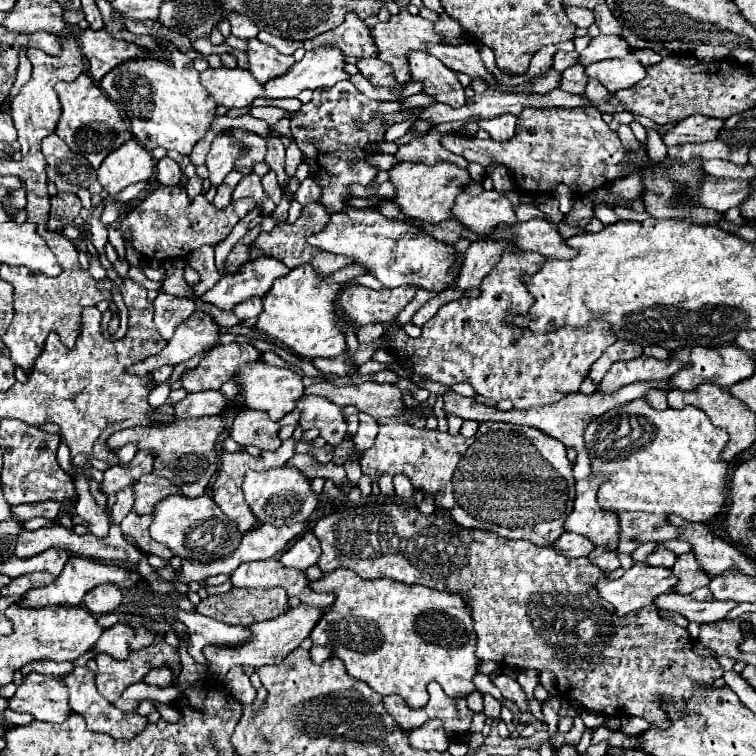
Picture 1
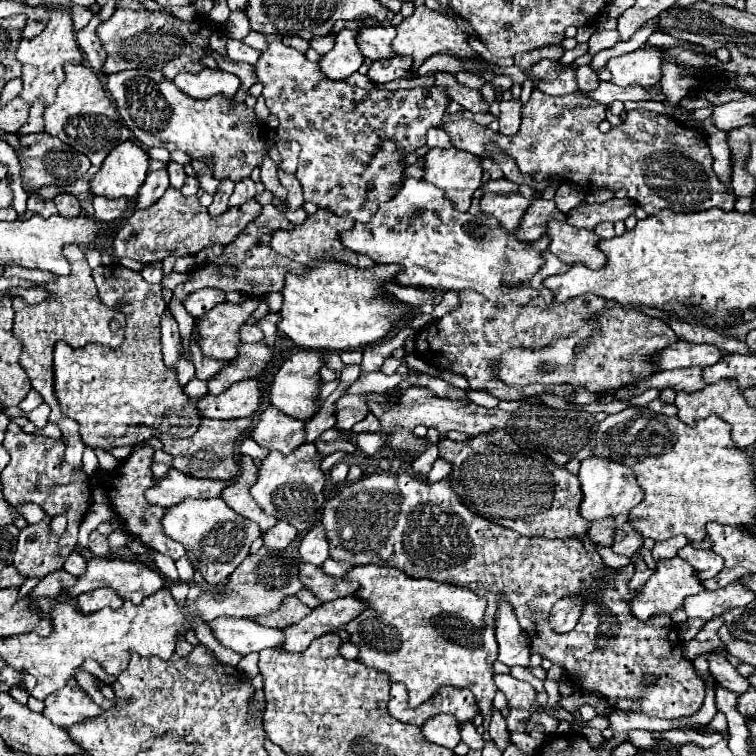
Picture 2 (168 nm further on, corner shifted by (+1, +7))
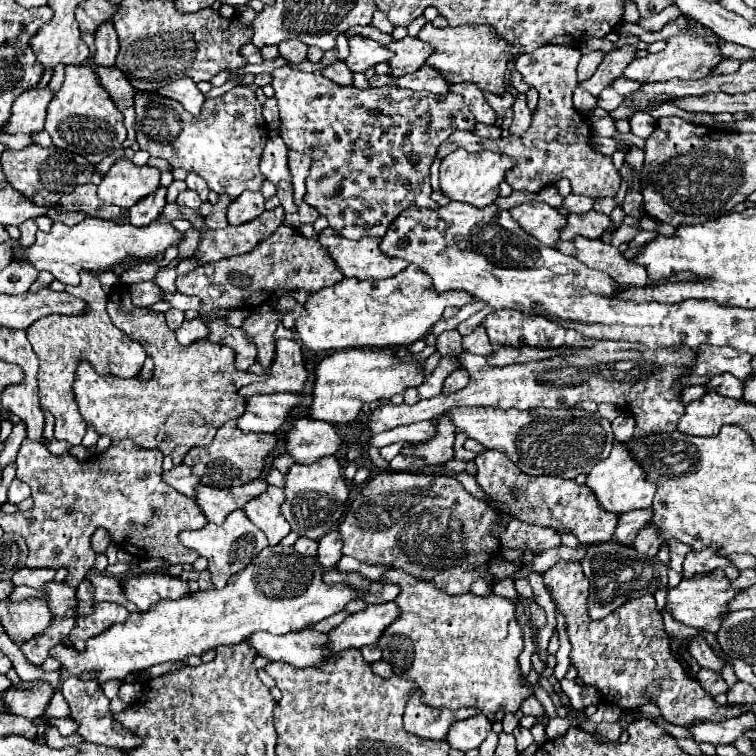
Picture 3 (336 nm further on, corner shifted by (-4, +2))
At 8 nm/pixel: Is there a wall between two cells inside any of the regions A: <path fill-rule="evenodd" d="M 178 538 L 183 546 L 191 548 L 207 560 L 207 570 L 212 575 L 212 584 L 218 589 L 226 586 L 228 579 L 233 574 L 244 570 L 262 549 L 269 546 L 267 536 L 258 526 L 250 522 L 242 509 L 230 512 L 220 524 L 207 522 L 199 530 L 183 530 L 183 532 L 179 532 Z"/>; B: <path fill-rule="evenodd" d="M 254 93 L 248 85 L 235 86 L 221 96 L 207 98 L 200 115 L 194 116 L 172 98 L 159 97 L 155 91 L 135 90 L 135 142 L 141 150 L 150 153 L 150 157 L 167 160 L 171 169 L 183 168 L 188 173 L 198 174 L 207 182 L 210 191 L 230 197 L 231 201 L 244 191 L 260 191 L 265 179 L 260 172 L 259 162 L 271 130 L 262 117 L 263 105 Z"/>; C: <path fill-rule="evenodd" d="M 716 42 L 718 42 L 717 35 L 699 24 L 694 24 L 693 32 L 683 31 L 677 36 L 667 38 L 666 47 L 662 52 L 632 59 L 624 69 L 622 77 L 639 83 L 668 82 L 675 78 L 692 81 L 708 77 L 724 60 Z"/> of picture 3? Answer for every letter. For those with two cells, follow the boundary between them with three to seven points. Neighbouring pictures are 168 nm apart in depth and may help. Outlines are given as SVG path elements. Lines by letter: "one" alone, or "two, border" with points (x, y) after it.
A: one
B: one
C: one

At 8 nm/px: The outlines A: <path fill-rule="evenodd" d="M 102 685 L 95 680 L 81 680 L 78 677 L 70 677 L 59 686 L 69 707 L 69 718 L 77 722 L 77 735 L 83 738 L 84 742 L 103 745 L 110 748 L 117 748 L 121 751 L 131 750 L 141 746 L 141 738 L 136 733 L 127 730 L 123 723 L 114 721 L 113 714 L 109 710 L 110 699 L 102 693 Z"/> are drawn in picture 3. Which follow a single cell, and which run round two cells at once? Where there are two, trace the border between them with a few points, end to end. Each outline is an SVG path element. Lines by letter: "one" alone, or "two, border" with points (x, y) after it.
A: one

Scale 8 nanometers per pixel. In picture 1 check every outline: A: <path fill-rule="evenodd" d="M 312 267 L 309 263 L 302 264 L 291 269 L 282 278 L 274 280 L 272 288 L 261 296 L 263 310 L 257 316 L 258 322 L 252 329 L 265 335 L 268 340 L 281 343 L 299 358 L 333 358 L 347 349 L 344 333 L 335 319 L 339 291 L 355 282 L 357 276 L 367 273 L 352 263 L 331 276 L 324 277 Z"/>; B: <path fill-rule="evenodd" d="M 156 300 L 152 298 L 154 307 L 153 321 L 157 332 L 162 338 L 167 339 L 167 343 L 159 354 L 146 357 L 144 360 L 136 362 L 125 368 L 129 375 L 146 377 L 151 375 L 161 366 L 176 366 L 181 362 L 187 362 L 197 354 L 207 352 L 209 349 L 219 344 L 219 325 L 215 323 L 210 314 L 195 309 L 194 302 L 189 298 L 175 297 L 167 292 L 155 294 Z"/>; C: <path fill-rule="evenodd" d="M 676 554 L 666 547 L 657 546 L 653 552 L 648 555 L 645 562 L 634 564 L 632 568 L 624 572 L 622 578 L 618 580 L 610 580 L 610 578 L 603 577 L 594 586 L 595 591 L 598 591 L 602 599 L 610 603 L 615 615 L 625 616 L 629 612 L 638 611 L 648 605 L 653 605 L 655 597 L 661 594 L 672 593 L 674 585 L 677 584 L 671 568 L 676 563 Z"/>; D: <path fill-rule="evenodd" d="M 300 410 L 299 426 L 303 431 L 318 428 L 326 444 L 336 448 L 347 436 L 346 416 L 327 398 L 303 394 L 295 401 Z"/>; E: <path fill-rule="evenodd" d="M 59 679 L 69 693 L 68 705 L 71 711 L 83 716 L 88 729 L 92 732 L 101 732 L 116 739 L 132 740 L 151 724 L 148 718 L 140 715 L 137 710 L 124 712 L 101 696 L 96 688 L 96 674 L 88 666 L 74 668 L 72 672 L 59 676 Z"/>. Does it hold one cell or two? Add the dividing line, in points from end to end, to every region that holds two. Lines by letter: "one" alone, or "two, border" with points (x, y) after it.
A: one
B: two, border (195, 309), (173, 330), (173, 334), (167, 339)
C: two, border (644, 562), (652, 566), (660, 565), (670, 569)
D: one
E: one

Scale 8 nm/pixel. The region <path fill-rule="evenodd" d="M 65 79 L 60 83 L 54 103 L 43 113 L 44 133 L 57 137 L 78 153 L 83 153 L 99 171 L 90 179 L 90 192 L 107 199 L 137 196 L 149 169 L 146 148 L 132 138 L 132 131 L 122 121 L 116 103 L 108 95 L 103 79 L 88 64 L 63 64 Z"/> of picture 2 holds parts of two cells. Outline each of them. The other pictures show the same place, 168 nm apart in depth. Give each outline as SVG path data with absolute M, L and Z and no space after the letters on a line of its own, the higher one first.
M66 62L63 69L65 79L57 89L54 103L46 106L43 113L44 133L57 137L78 153L85 154L93 166L99 167L117 145L132 138L132 131L122 121L103 79L88 64Z
M133 138L117 145L90 179L90 192L107 199L137 196L148 174L150 157L147 153Z

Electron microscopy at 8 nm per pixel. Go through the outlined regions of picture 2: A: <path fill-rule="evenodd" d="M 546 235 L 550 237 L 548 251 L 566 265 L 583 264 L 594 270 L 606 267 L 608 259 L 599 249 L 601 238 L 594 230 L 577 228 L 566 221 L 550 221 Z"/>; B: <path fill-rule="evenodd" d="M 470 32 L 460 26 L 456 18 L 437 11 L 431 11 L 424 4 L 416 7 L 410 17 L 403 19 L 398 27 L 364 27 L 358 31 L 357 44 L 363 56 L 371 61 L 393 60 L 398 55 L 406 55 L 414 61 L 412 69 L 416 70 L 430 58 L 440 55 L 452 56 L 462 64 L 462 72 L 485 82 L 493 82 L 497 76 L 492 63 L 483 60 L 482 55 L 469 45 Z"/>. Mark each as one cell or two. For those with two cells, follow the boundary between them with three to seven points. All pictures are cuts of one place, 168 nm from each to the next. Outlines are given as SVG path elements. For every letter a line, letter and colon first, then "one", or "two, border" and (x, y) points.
A: one
B: two, border (396, 27), (396, 34), (391, 41), (391, 47), (398, 54)

